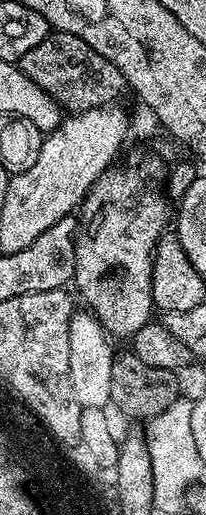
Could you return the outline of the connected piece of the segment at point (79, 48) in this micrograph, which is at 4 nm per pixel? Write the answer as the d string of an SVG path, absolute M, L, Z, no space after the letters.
M50 31L39 46L23 54L19 67L27 78L43 86L43 90L47 90L47 94L51 94L51 98L69 114L116 105L120 101L117 99L127 92L124 74L114 64L107 62L99 50L91 50L83 38L75 38L75 34Z

